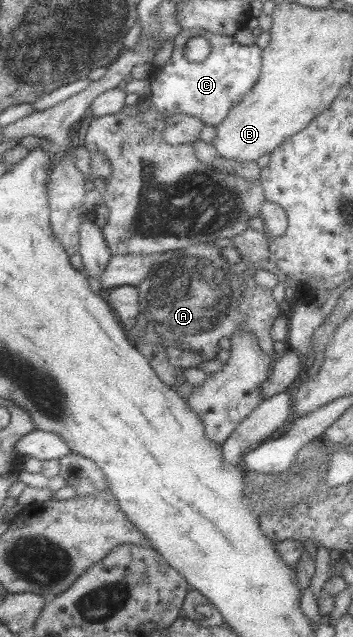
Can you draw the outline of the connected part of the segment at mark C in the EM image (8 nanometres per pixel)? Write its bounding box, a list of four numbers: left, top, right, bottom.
[150,28,262,126]

